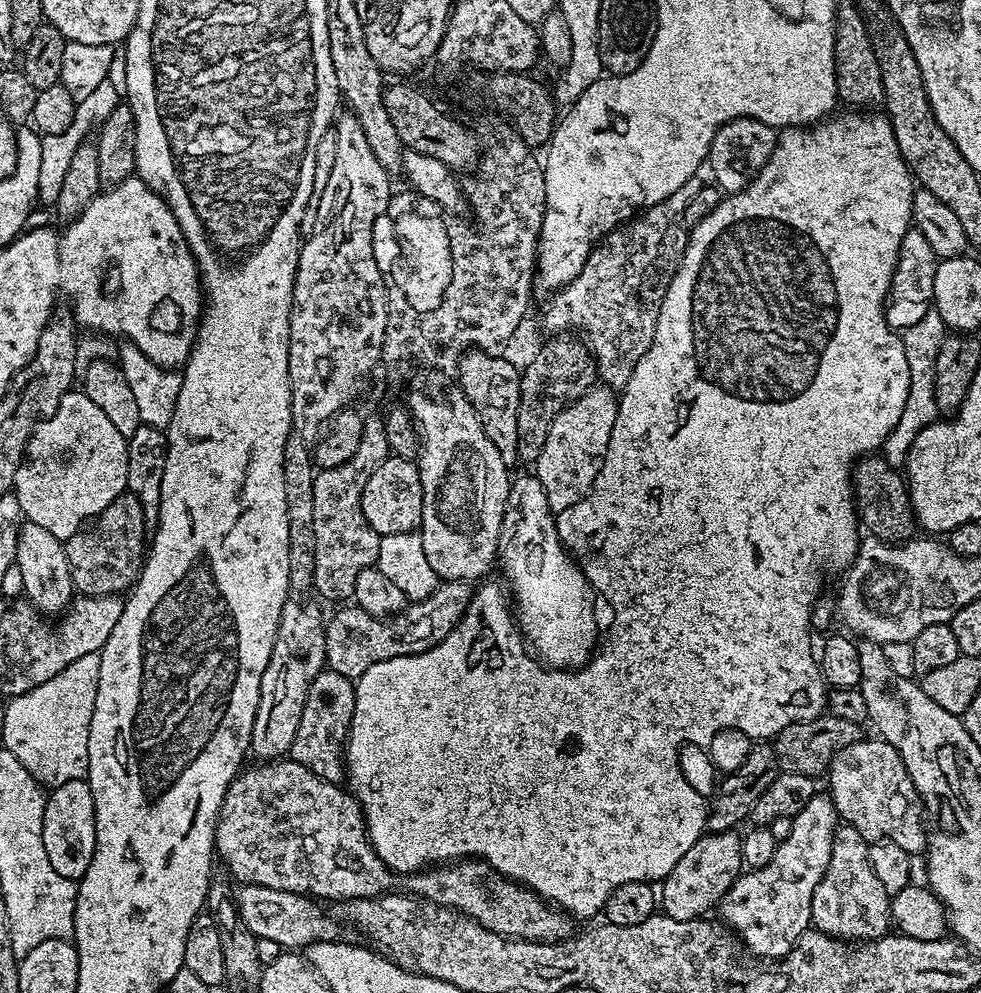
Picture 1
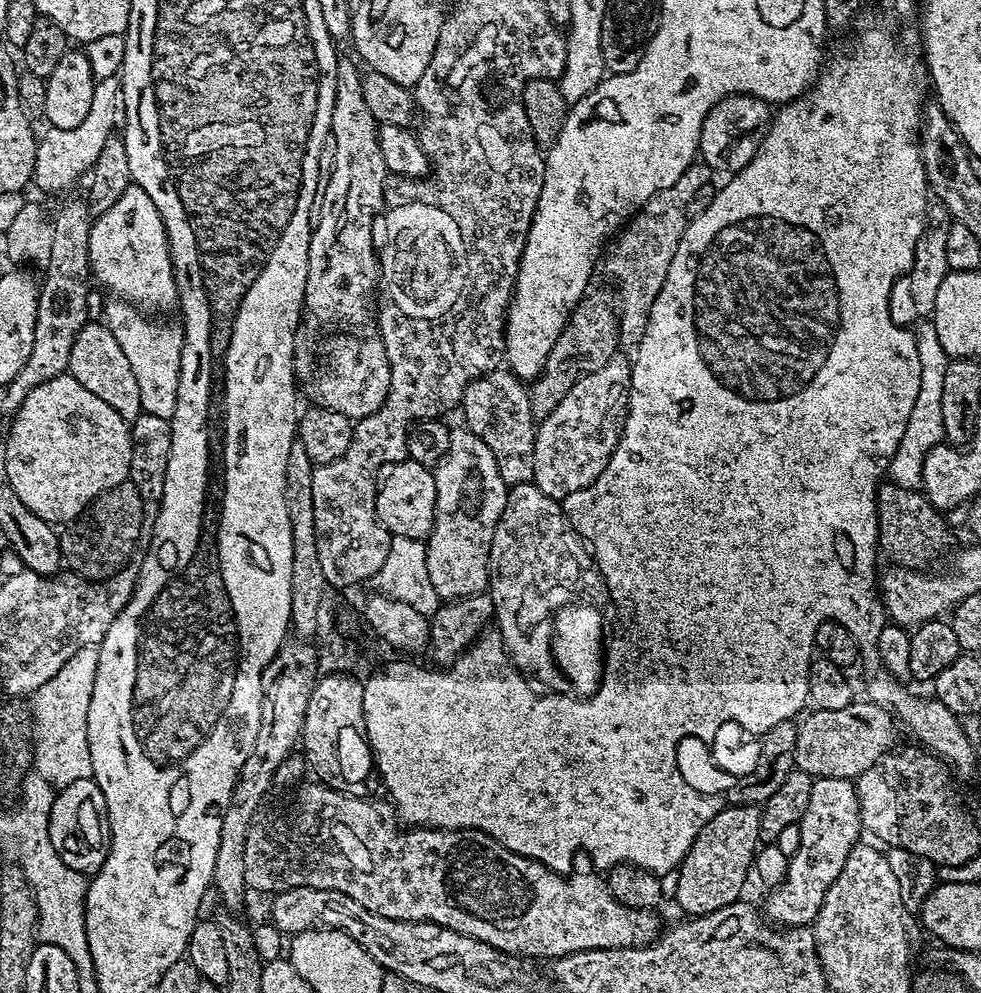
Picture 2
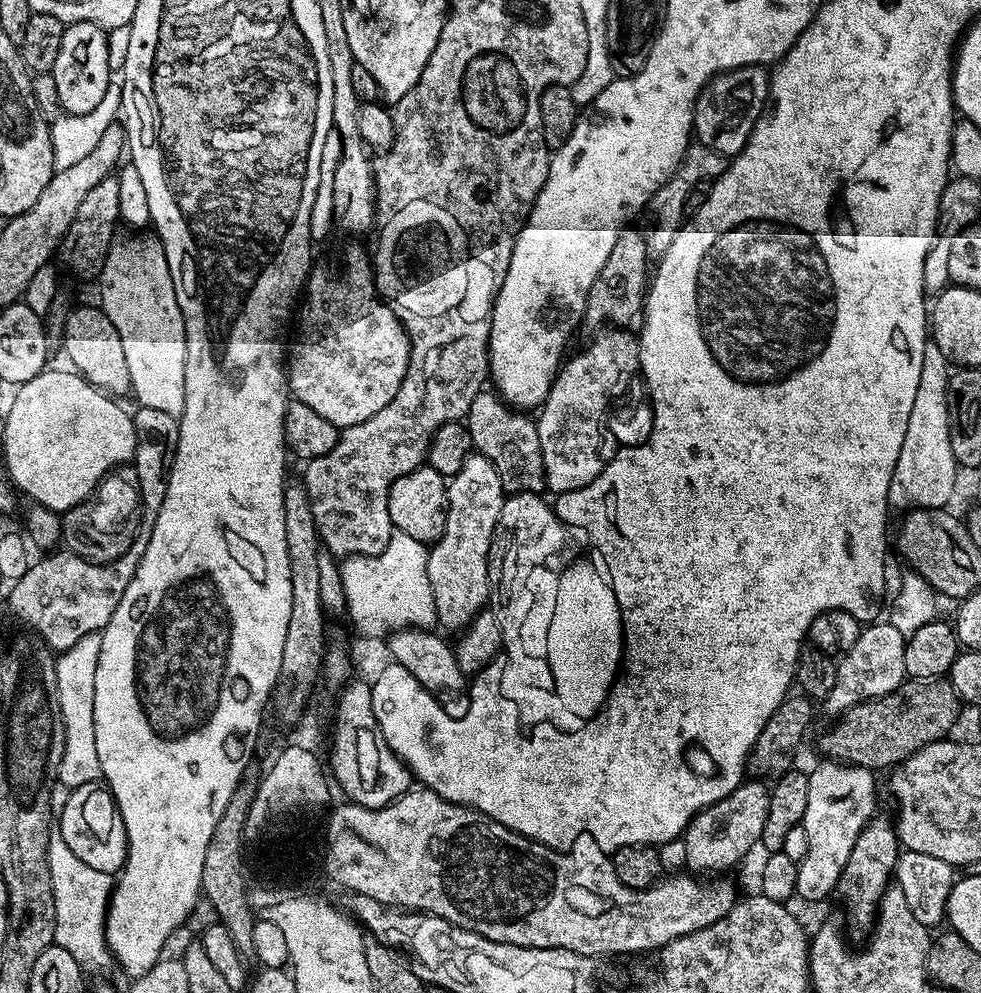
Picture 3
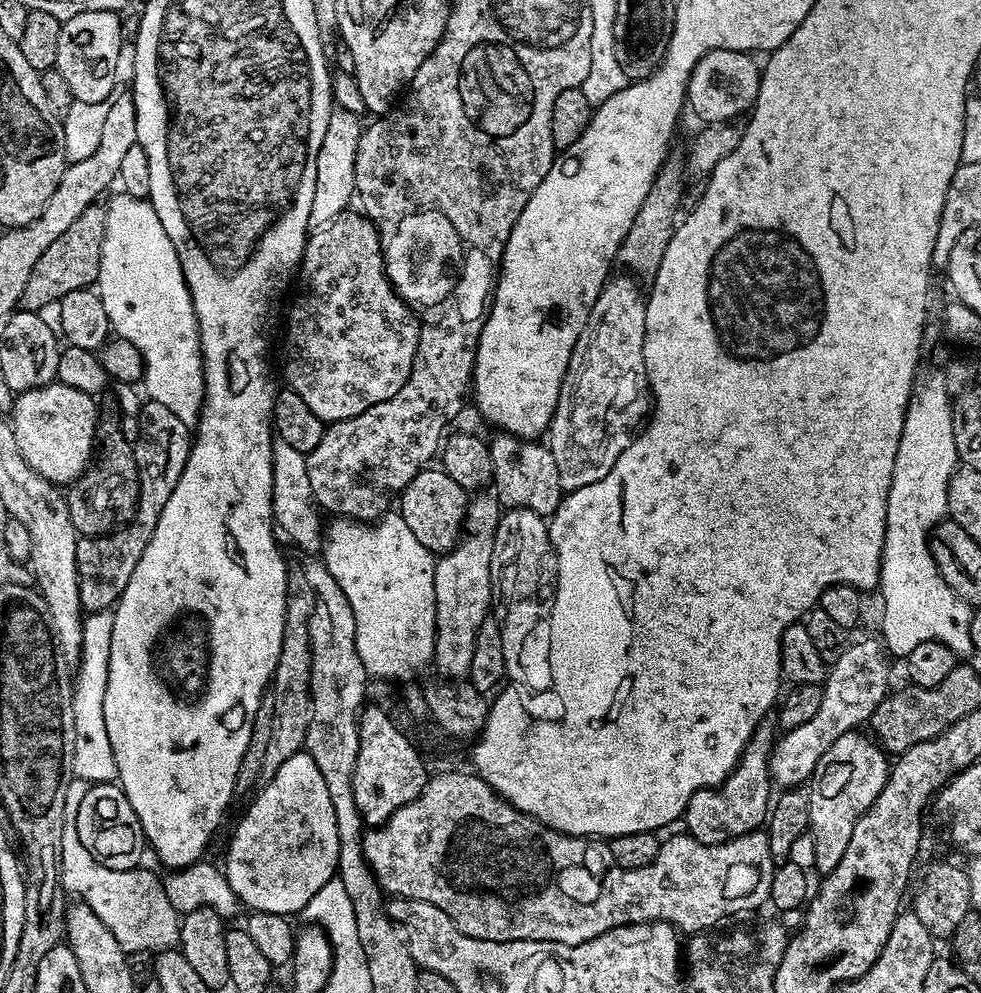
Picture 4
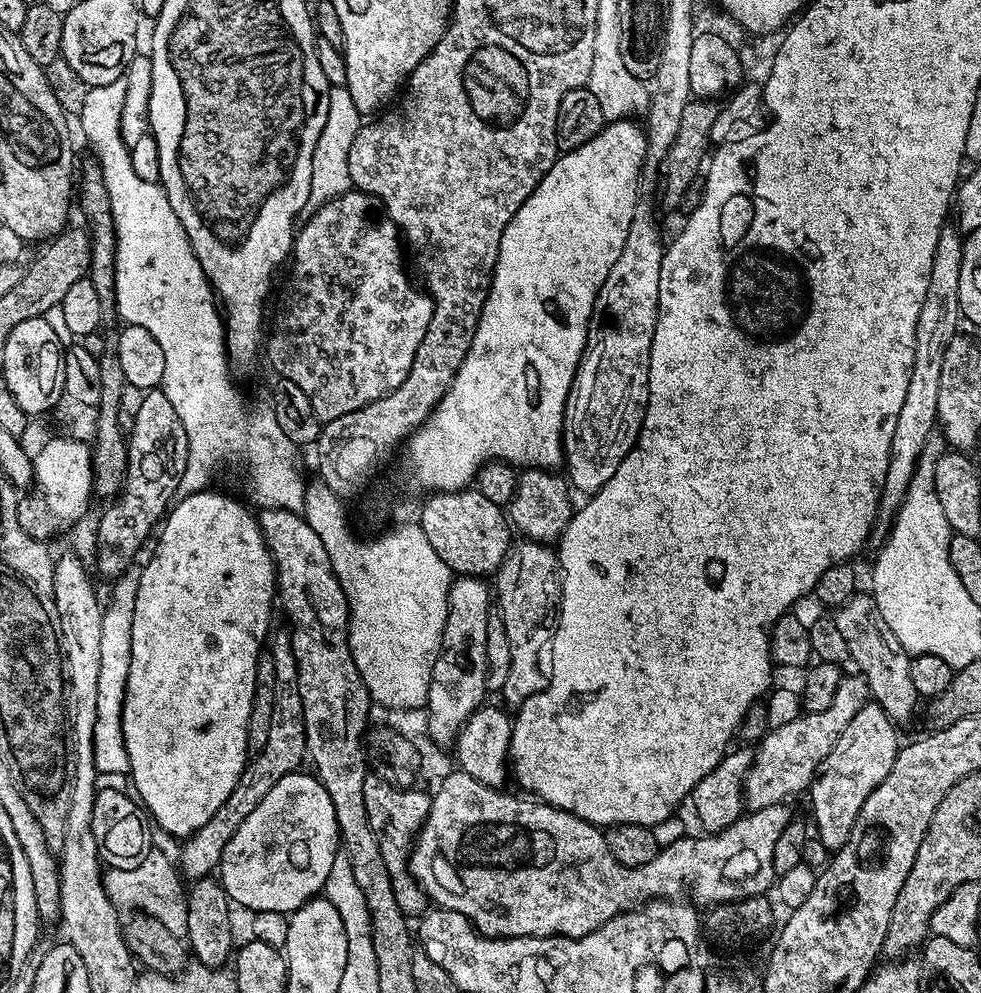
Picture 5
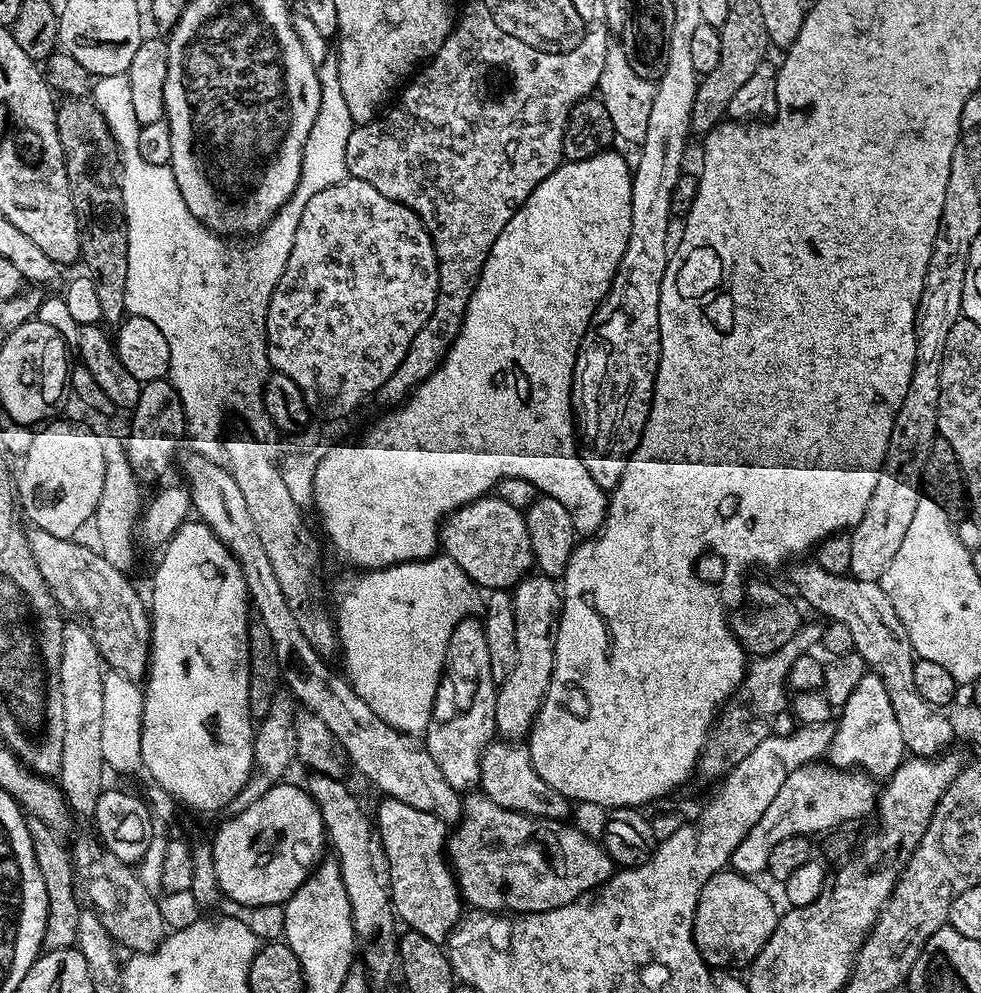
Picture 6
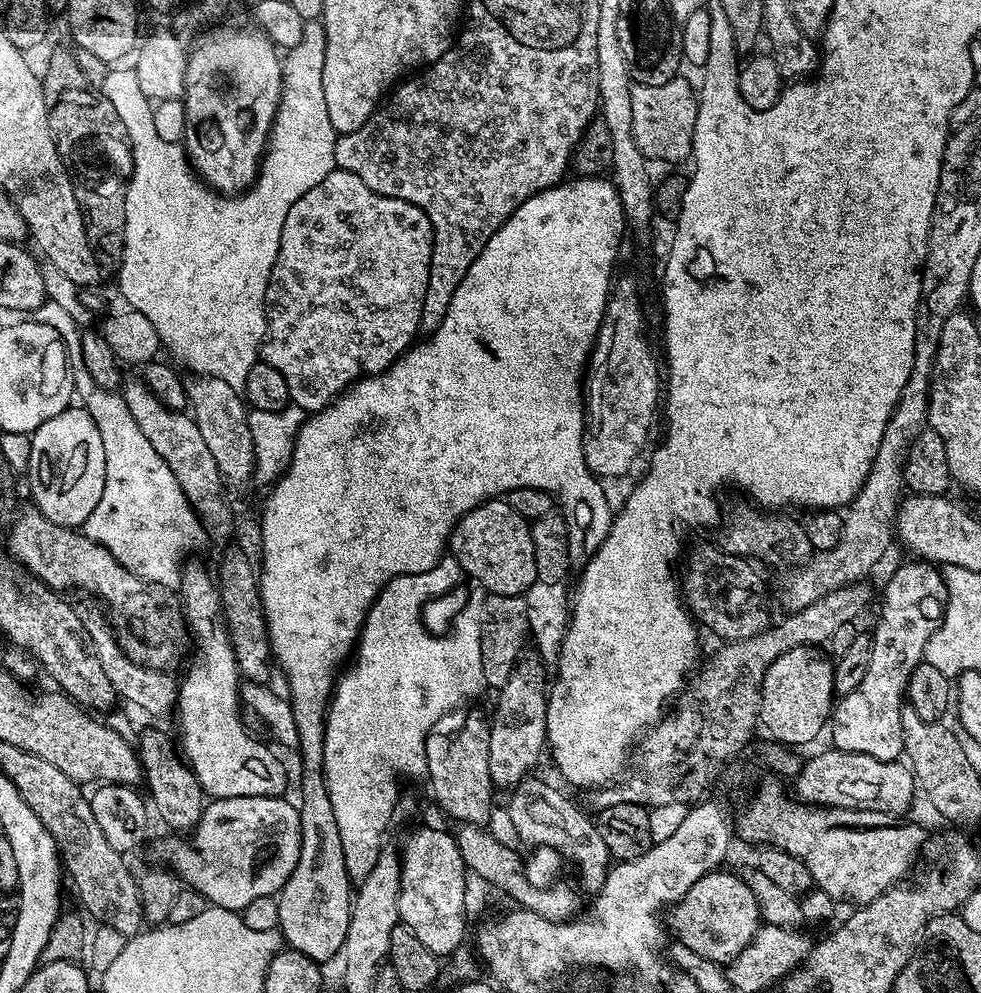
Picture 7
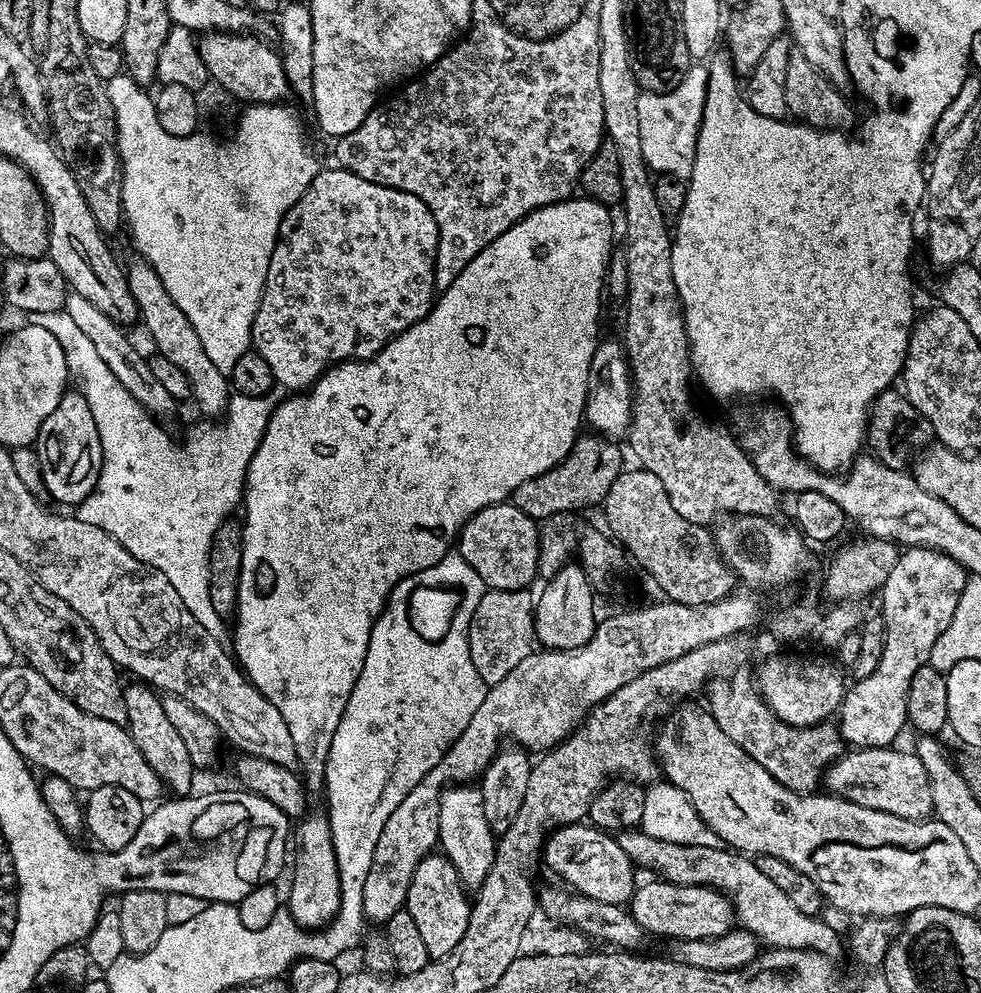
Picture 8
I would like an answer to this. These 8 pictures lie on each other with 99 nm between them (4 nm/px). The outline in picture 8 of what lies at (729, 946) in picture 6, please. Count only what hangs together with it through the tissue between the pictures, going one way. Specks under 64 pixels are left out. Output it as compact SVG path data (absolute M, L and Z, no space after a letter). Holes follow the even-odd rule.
M660 878L639 885L628 903L631 916L642 926L645 935L660 936L666 940L712 940L731 931L735 925L735 908L728 897L714 888L704 885L670 883Z

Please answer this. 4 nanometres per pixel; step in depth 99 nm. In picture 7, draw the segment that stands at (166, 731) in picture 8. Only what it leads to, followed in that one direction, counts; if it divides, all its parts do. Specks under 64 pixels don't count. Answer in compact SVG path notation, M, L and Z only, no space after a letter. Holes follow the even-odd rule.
M148 728L141 734L138 755L142 780L145 785L148 783L147 795L150 797L150 804L155 815L157 812L161 822L173 833L191 833L202 818L206 807L206 793L204 787L198 782L194 770L178 751L177 745L176 748L172 745L171 738L156 728Z

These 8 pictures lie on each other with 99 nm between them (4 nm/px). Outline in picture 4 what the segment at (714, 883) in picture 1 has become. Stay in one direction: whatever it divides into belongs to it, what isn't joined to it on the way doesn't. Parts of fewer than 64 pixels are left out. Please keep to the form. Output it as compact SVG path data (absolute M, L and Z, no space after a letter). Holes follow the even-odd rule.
M769 714L760 720L756 729L752 731L752 737L744 747L744 752L737 760L732 773L715 788L703 788L690 798L682 817L687 835L703 844L721 844L744 836L747 832L757 831L765 823L770 812L770 801L774 796L768 758L777 739L778 720L775 715Z

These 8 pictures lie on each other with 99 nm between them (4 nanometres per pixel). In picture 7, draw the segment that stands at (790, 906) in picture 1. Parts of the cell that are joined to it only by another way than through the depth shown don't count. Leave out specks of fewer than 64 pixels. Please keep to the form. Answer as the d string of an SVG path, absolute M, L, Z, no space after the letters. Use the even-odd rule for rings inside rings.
M928 562L904 564L888 580L884 601L880 604L880 621L872 636L870 667L858 690L839 697L830 717L831 747L844 752L870 754L870 758L899 761L904 756L904 735L900 715L906 707L908 679L924 659L926 642L930 642L948 609L948 587L943 571Z

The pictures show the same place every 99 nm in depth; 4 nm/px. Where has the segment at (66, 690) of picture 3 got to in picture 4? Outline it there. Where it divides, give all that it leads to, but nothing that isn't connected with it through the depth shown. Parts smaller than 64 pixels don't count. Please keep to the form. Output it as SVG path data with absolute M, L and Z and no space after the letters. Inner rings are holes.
M111 611L91 612L83 617L84 634L80 644L80 673L75 673L72 686L74 710L74 758L72 774L75 779L87 780L89 785L111 784L117 779L114 750L110 750L110 734L106 734L106 714L103 702L106 698L106 678L110 670L111 638L115 618Z

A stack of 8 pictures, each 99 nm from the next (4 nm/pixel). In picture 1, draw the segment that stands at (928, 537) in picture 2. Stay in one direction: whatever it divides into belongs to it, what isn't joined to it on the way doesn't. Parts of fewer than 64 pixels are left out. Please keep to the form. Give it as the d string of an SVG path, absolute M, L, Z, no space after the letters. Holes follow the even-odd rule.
M869 454L856 461L852 491L867 535L889 542L913 539L915 532L912 531L917 531L918 525L916 515L912 513L912 499L908 493L908 485L905 477L885 462L883 455Z

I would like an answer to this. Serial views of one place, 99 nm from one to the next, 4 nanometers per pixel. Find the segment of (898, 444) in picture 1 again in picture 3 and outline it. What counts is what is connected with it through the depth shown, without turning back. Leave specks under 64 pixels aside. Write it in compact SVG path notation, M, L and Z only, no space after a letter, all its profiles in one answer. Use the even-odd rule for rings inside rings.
M929 342L922 354L922 374L918 377L918 394L910 410L910 422L906 422L906 438L902 438L902 454L898 454L898 466L888 491L888 502L893 509L942 508L956 492L958 465L954 450L950 450L950 418L946 406L946 390L950 363L938 346Z

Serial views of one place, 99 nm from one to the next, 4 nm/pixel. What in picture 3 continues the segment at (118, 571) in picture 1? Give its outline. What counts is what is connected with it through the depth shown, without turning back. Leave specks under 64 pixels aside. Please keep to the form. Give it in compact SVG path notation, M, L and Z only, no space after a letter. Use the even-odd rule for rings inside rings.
M132 466L113 468L102 481L96 485L91 493L80 504L63 513L60 521L60 534L62 544L73 556L81 556L95 564L109 564L114 562L134 542L134 538L140 529L140 488L136 484L136 470Z

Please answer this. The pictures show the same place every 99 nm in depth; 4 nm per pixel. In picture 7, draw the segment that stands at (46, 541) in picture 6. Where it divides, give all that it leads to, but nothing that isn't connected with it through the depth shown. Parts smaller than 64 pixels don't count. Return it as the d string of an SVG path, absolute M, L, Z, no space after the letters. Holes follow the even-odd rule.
M88 602L78 604L77 612L83 628L87 630L88 637L91 638L95 653L98 654L98 662L101 663L102 670L113 684L117 697L126 700L128 703L140 708L154 718L166 718L170 712L175 711L179 703L179 683L176 678L172 678L167 671L146 667L138 664L121 649L117 643L112 625L106 617L103 607L99 603Z

